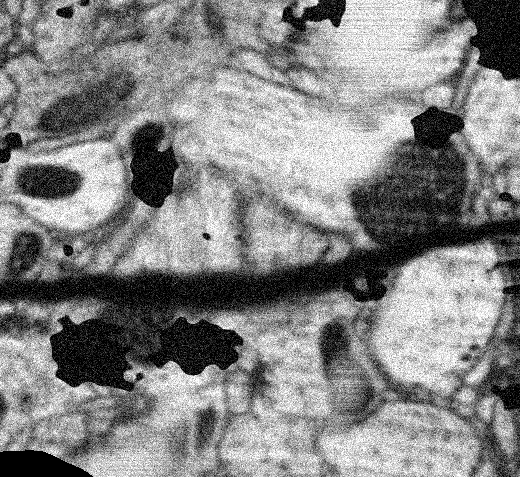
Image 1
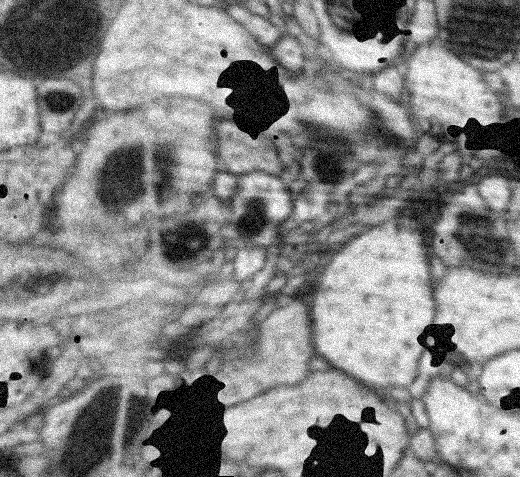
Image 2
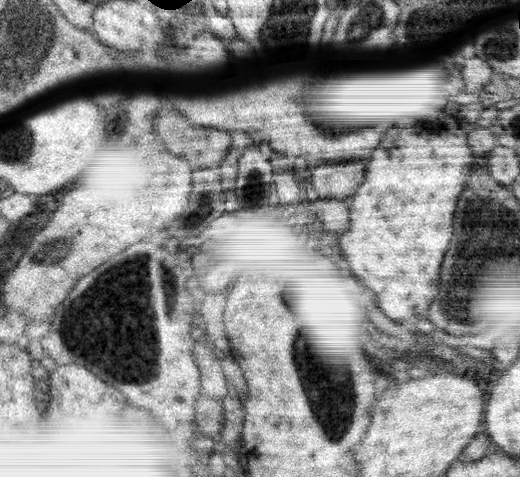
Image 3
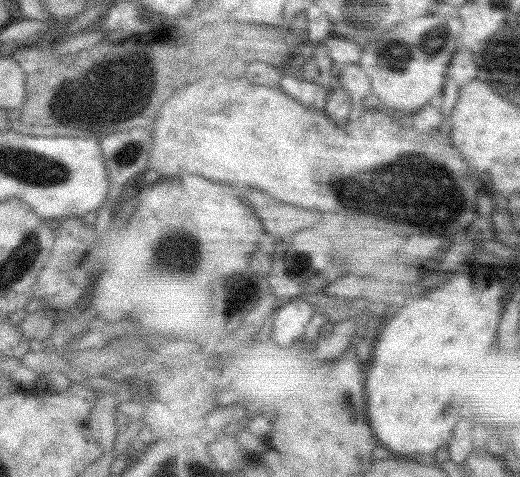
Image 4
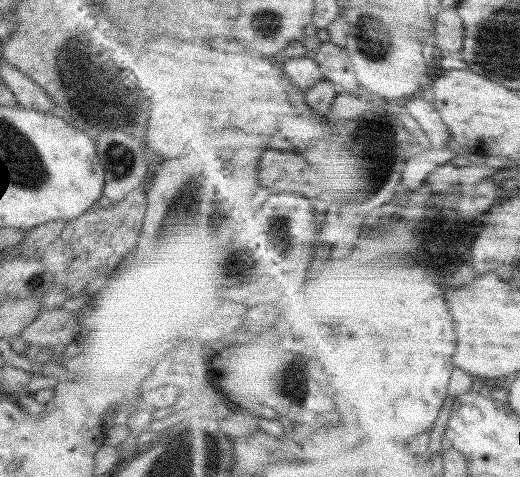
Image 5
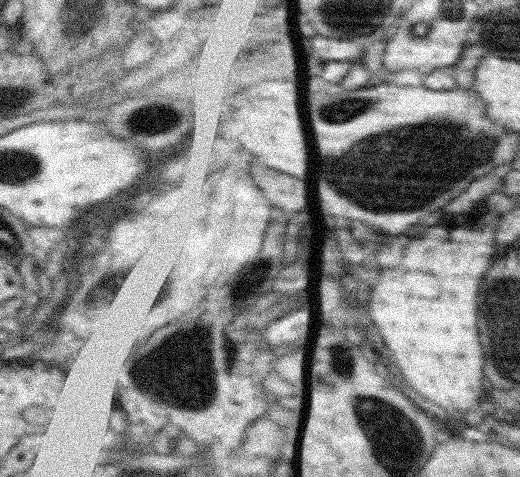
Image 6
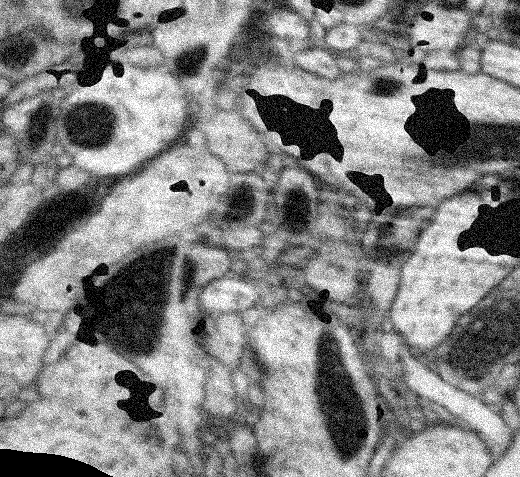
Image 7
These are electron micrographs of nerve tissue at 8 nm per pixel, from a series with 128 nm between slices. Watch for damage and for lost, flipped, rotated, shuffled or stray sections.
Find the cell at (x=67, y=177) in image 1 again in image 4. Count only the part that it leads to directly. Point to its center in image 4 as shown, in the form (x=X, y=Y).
(x=62, y=175)

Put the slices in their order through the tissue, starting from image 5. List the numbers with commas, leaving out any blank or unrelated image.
5, 2, 4, 1, 6, 3, 7

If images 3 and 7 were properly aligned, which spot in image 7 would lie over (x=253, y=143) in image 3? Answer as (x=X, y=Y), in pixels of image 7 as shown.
(x=300, y=169)

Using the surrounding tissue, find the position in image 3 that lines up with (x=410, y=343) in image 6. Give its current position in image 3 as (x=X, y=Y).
(x=367, y=268)

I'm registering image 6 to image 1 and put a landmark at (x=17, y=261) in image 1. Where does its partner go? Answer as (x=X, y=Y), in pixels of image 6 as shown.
(x=8, y=260)

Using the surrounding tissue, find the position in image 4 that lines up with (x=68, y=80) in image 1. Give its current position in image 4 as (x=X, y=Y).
(x=69, y=74)

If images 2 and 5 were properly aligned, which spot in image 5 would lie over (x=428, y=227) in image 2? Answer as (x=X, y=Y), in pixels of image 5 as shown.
(x=467, y=254)

